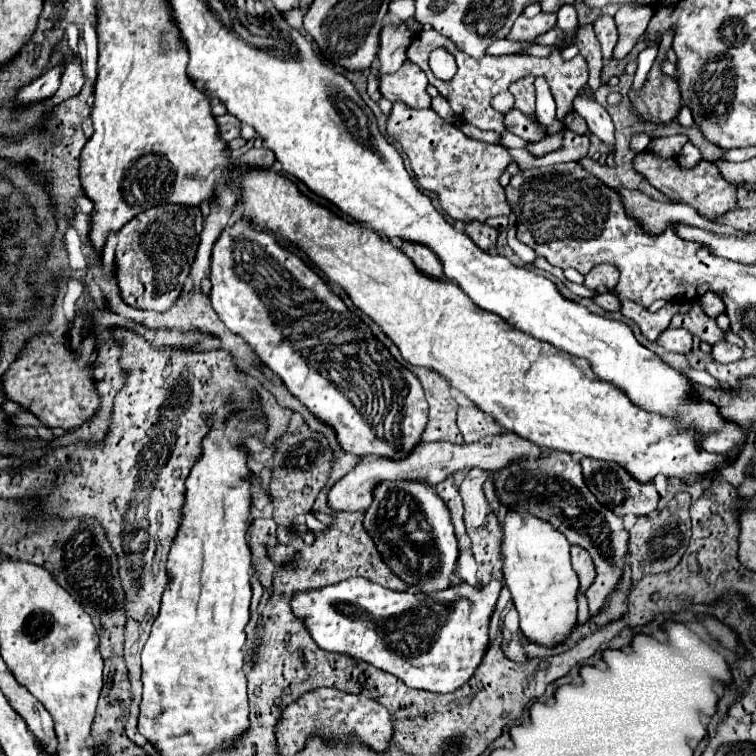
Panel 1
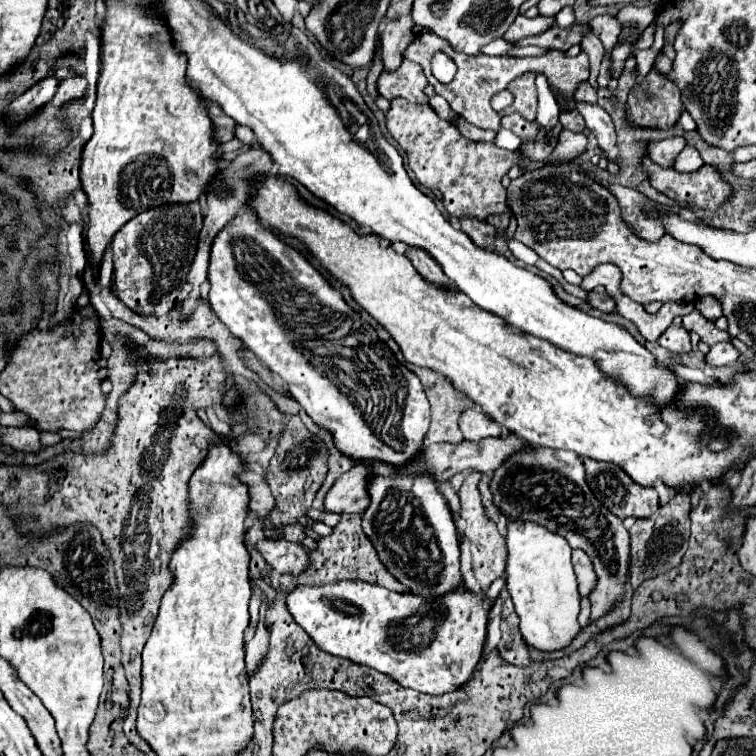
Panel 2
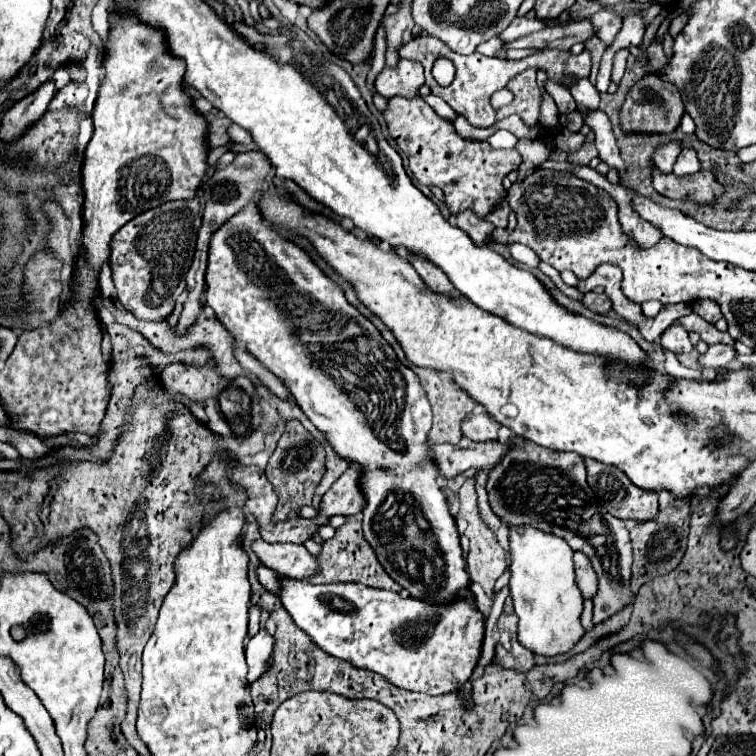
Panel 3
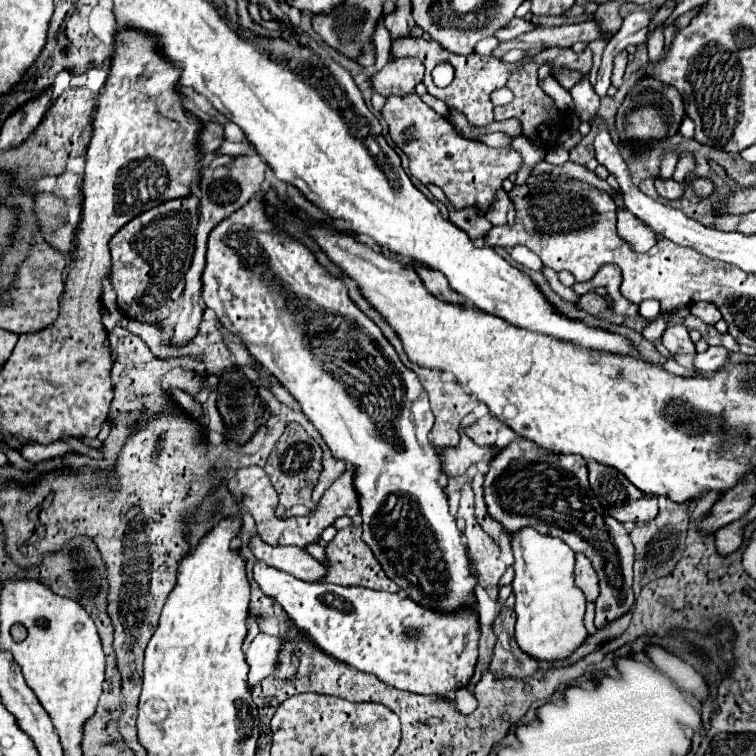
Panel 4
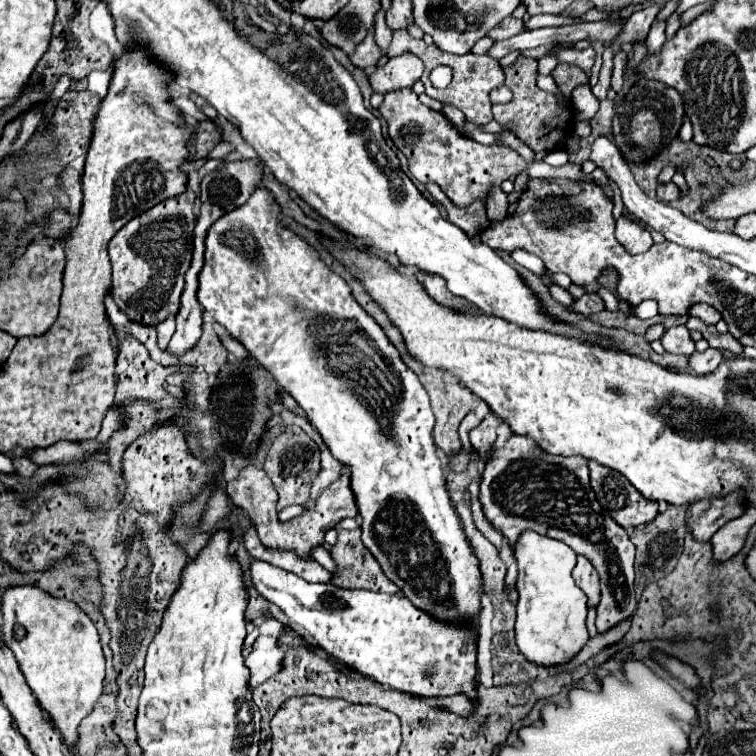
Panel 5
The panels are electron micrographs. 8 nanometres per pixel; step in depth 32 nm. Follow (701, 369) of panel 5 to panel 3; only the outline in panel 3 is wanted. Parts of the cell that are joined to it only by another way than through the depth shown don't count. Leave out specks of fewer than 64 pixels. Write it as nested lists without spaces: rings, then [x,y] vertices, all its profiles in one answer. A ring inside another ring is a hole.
[[[718,344],[718,346],[710,346],[708,352],[700,354],[698,356],[698,366],[704,370],[704,368],[712,368],[712,370],[718,370],[718,368],[724,368],[728,366],[736,356],[736,350],[734,348],[726,348],[726,344]]]

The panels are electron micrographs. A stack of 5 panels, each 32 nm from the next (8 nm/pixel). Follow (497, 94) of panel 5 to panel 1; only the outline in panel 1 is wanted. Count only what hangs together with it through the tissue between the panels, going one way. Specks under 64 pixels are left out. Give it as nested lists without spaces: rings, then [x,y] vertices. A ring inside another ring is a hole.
[[[506,90],[506,92],[500,92],[498,96],[494,96],[494,100],[492,100],[492,108],[494,110],[498,110],[498,112],[508,112],[510,108],[512,108],[512,104],[514,104],[514,96]]]

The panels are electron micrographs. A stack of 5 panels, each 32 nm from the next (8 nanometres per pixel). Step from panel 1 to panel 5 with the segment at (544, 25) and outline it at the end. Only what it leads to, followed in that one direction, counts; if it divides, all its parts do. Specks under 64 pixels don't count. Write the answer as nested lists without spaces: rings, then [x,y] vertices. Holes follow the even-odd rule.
[[[506,18],[502,24],[492,28],[488,36],[492,40],[506,40],[506,38],[512,38],[512,36],[516,36],[520,32],[524,32],[524,22],[516,20],[516,18]]]

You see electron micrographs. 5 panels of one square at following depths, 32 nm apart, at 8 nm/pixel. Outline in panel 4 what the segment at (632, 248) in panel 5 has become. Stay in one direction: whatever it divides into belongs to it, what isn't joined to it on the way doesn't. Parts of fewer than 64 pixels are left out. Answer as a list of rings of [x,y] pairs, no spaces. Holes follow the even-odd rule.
[[[626,208],[618,214],[618,236],[634,252],[648,252],[656,244],[652,228],[648,228],[640,220],[636,220],[636,216],[632,216],[630,212],[626,212]]]

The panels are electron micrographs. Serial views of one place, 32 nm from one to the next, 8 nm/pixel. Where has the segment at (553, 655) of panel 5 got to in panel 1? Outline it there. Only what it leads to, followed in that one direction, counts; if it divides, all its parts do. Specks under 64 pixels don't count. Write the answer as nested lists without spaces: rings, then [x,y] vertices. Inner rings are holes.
[[[508,512],[504,520],[504,584],[512,592],[512,602],[520,614],[520,630],[526,640],[554,648],[562,644],[578,626],[578,580],[570,564],[570,544],[564,534],[550,528],[542,520]]]

